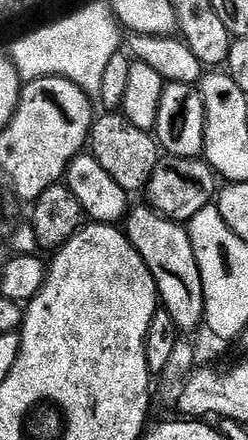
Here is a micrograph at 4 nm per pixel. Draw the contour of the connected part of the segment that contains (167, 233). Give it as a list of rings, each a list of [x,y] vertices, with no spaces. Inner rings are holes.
[[[148,203],[135,204],[123,220],[123,232],[129,242],[139,251],[143,263],[155,279],[160,304],[175,319],[182,331],[201,329],[205,319],[205,296],[203,275],[199,275],[199,263],[195,259],[195,247],[191,247],[189,230],[180,221],[172,221]]]

